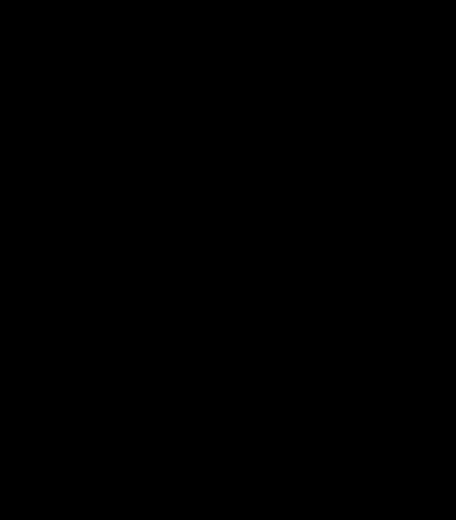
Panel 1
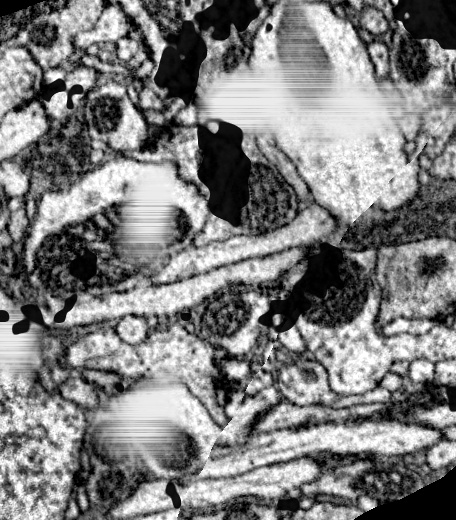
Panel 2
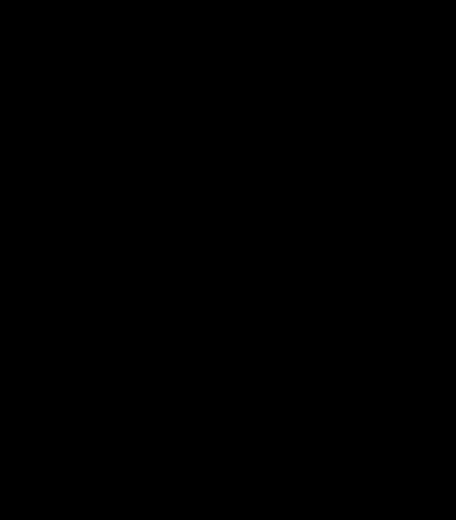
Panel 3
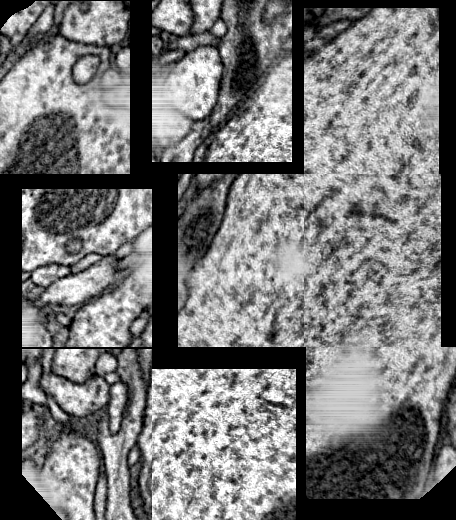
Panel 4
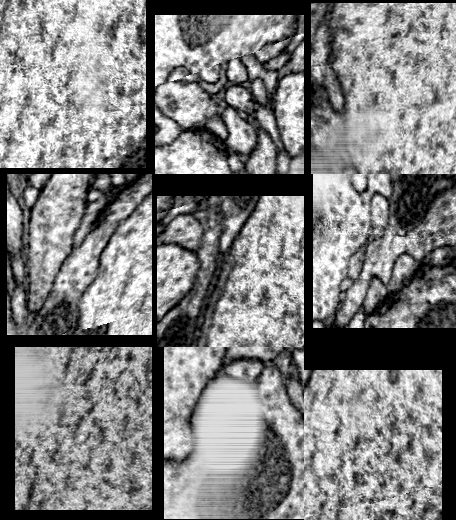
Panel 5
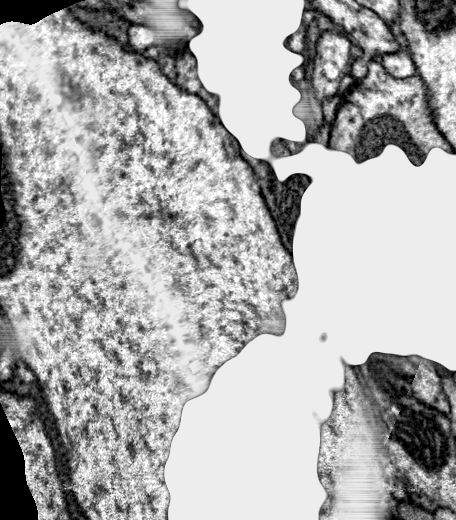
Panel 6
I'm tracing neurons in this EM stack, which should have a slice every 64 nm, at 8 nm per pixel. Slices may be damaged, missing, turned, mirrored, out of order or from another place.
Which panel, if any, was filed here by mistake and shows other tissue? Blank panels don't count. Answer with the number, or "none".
2

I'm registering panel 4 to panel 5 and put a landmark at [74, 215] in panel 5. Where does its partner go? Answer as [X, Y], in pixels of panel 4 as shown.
[113, 342]

